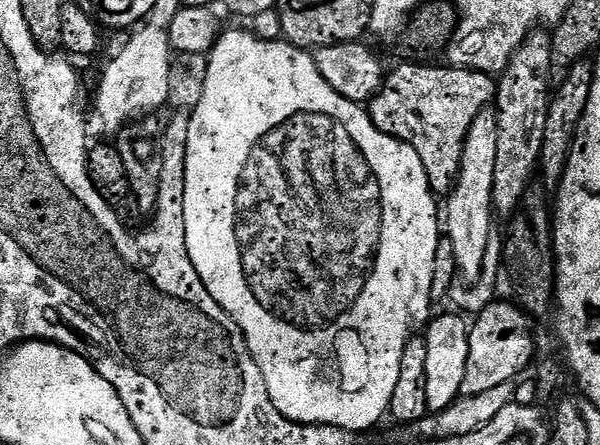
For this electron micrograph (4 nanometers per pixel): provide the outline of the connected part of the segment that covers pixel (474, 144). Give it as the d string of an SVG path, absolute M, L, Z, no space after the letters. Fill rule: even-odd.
M485 111L473 119L469 135L465 139L465 151L461 155L459 179L446 198L445 237L453 243L453 255L457 259L458 276L464 282L478 282L482 275L486 247L493 232L493 167L497 167L497 119L494 112Z

